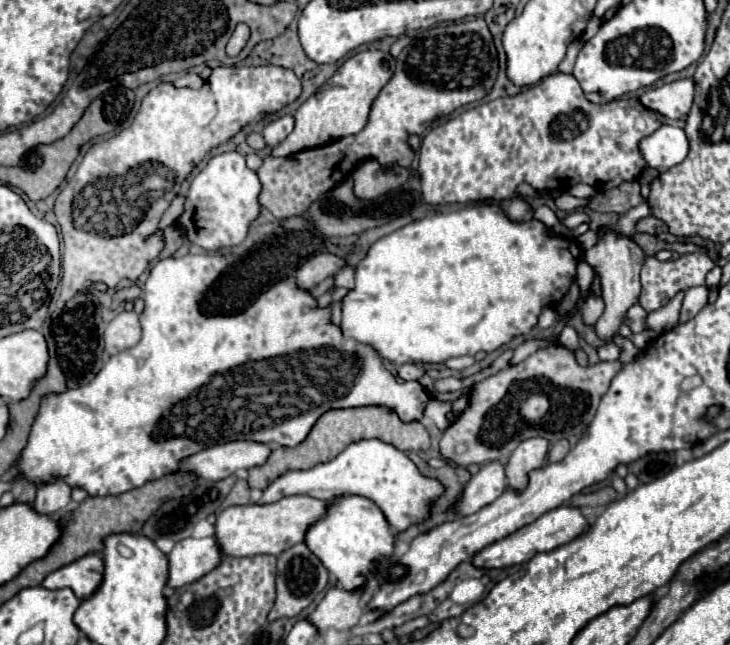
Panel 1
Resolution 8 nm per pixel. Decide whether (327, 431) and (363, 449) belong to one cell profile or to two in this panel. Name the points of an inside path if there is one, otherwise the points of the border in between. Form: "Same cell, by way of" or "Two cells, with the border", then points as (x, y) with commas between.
Two cells, with the border (269, 486), (286, 472), (309, 470), (325, 461), (333, 460), (352, 442), (358, 442), (358, 440), (377, 438), (407, 453)

